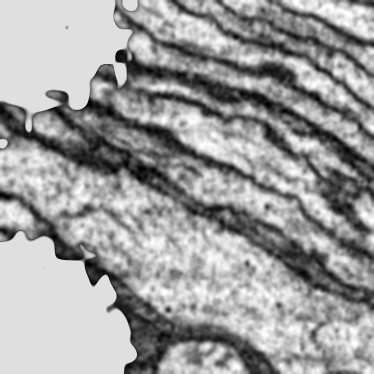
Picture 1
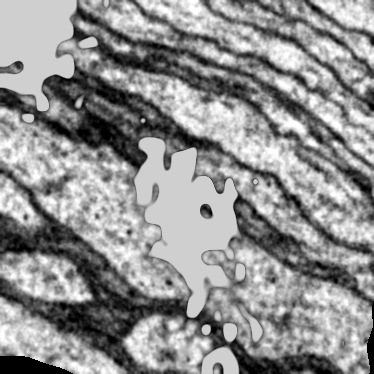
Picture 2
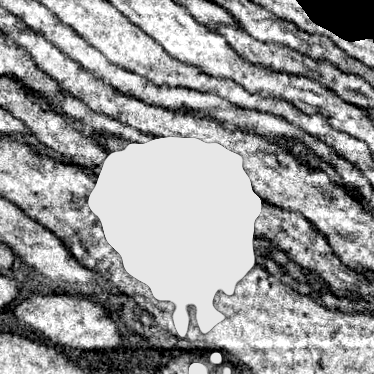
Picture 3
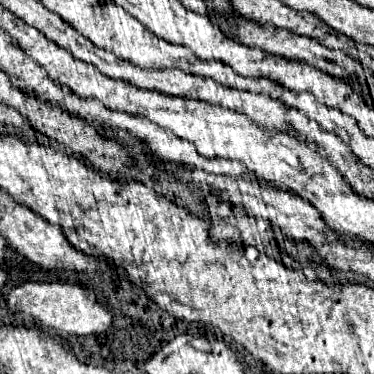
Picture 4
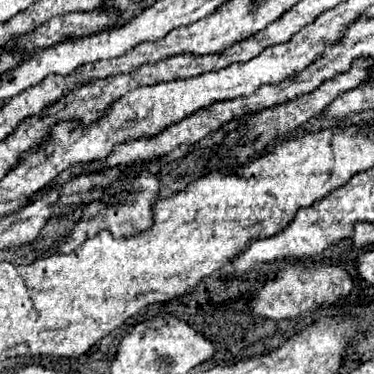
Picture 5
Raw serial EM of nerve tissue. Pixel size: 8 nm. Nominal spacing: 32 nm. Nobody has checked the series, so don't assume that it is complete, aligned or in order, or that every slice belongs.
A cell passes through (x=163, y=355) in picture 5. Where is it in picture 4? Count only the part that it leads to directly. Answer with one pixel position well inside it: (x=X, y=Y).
(x=187, y=372)

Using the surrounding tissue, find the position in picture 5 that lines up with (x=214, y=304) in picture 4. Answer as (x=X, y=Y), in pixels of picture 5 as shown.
(x=142, y=287)

